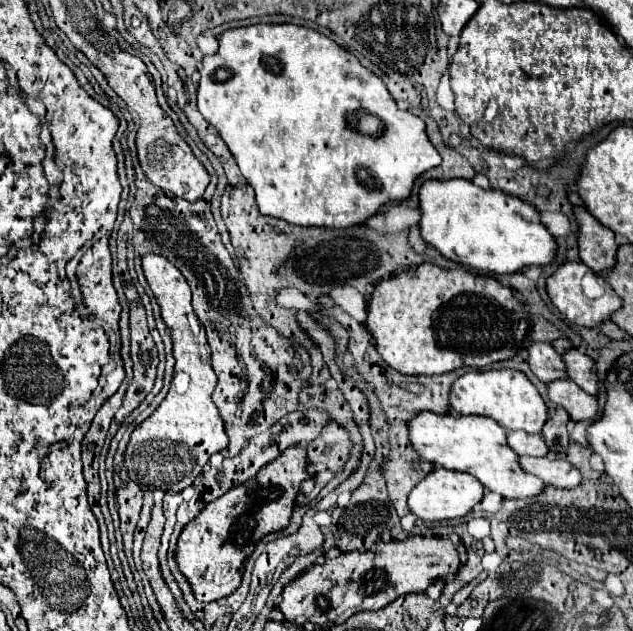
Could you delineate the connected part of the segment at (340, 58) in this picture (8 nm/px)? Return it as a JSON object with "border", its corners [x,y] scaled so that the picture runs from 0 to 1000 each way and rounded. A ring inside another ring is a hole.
{"border":[[[406,36],[406,40],[355,49],[346,59],[346,81],[340,87],[330,87],[330,90],[321,94],[321,106],[318,106],[314,116],[318,116],[314,151],[311,151],[314,154],[311,157],[314,179],[346,208],[346,214],[359,227],[359,233],[368,242],[384,281],[403,300],[406,325],[409,325],[409,334],[415,341],[438,344],[438,347],[447,347],[447,350],[453,350],[460,357],[476,357],[476,360],[501,357],[501,360],[520,360],[520,363],[545,363],[545,360],[555,360],[555,357],[577,357],[577,350],[586,347],[589,341],[596,341],[605,325],[611,325],[618,319],[646,315],[656,284],[665,274],[697,261],[697,249],[694,249],[690,236],[681,230],[681,223],[678,223],[678,217],[671,211],[671,192],[662,189],[659,182],[646,179],[646,176],[627,173],[627,166],[618,157],[618,147],[611,144],[608,132],[592,116],[577,109],[558,84],[545,81],[526,62],[520,62],[520,59],[513,59],[513,55],[507,55],[507,52],[494,49],[494,46],[472,43],[472,40],[463,40],[463,36],[450,36],[450,40]],[[573,182],[599,185],[599,192],[608,201],[602,208],[602,217],[586,217],[586,214],[570,211],[567,192],[570,192]]]}

